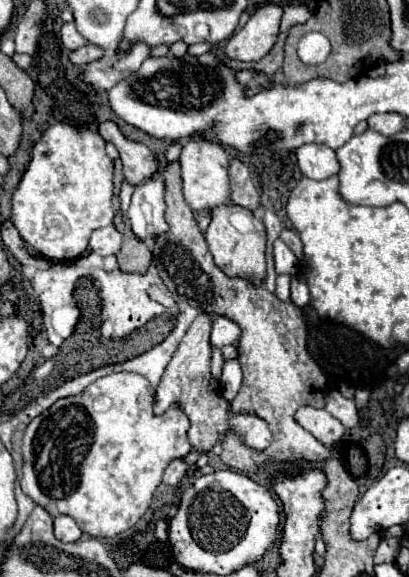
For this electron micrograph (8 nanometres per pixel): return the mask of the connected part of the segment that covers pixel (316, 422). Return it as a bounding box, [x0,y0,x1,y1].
[296,407,346,447]

